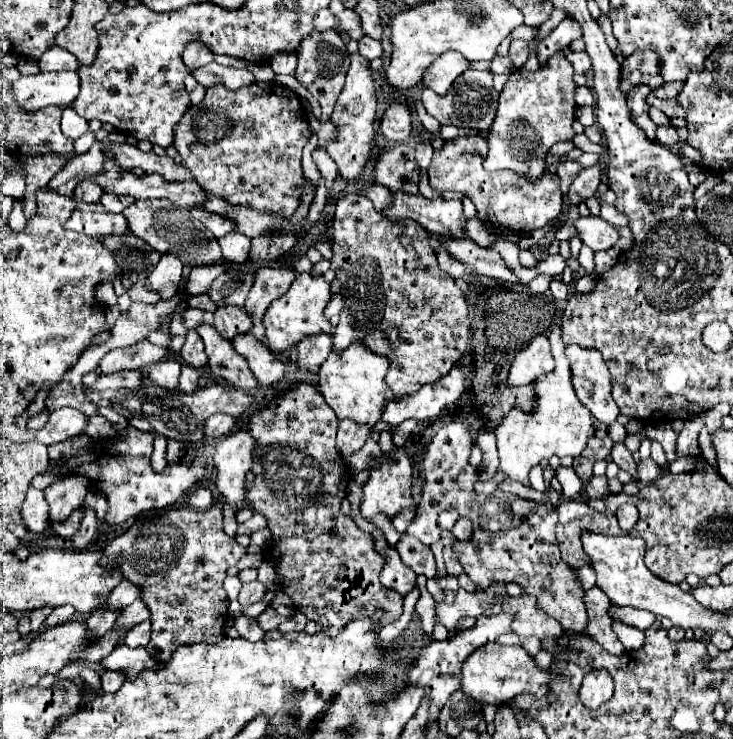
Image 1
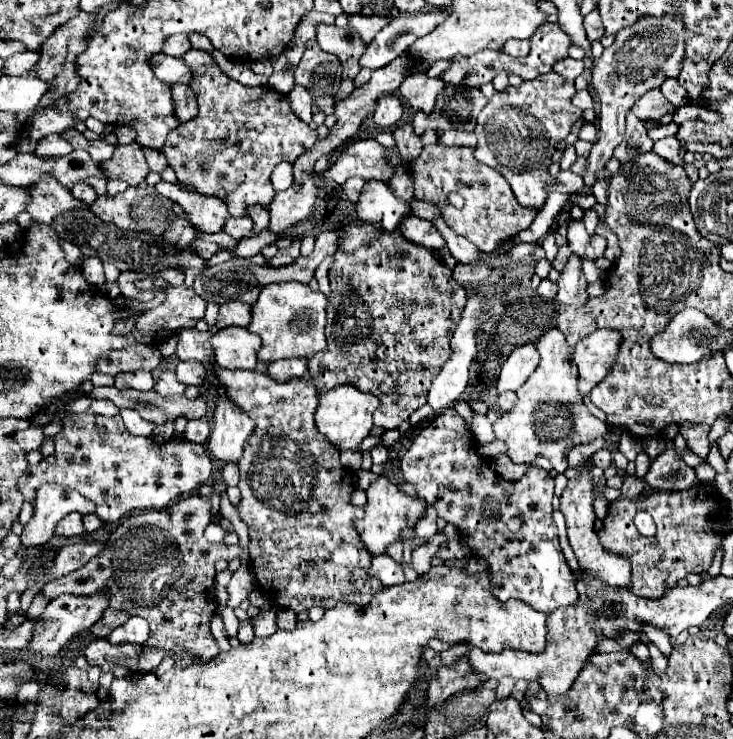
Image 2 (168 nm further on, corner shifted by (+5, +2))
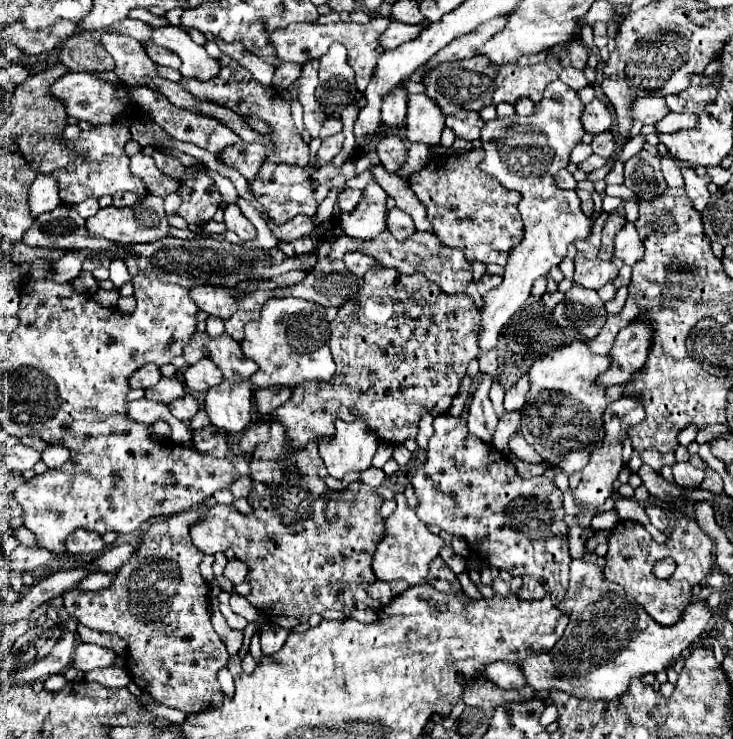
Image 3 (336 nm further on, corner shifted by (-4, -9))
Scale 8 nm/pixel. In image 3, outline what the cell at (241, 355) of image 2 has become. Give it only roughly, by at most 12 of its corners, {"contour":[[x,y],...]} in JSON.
{"contour":[[228,333],[210,339],[208,357],[232,383],[258,365]]}

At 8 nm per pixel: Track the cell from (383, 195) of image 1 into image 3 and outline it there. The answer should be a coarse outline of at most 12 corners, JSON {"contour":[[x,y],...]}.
{"contour":[[346,189],[338,195],[338,207],[344,213],[358,205],[362,191]]}

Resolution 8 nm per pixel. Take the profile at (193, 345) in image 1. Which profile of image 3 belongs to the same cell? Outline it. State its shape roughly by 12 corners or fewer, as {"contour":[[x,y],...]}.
{"contour":[[198,339],[184,349],[184,359],[194,365],[206,357],[204,343]]}

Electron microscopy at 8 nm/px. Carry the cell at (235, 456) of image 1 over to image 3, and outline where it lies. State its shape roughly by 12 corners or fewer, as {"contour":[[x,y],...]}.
{"contour":[[248,381],[212,387],[204,399],[216,429],[238,433],[252,423]]}

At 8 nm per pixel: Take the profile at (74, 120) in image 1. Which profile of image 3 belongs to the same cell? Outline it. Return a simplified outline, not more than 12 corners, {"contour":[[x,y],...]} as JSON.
{"contour":[[38,173],[30,187],[32,215],[54,209],[58,185]]}

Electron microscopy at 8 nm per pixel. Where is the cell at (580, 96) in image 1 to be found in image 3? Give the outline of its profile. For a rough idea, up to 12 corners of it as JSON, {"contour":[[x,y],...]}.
{"contour":[[594,99],[584,107],[586,133],[598,135],[612,127],[610,109]]}

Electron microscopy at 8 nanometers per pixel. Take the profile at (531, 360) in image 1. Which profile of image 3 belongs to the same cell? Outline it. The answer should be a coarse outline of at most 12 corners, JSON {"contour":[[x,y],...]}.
{"contour":[[528,375],[506,391],[504,409],[520,411],[526,403]]}

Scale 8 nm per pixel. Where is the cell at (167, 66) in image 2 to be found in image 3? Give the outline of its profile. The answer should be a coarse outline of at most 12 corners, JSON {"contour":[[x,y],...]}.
{"contour":[[114,33],[100,41],[124,85],[156,77],[140,41]]}

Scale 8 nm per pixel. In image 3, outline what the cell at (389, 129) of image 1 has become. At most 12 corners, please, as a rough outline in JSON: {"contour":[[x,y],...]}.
{"contour":[[390,91],[382,103],[386,127],[402,127],[406,91]]}

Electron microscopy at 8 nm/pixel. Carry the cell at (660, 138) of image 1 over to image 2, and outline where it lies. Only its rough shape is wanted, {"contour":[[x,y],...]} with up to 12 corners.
{"contour":[[675,136],[657,140],[653,152],[667,162],[683,166]]}

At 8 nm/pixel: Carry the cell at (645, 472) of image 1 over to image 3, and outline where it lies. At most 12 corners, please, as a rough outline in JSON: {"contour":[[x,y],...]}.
{"contour":[[688,461],[676,463],[674,481],[680,487],[698,487],[706,477]]}

